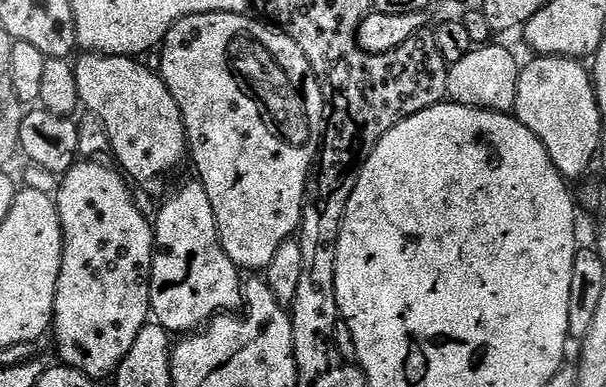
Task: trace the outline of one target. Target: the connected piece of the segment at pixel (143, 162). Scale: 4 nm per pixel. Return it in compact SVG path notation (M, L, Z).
M83 52L81 56L74 65L78 99L84 109L98 116L98 121L110 140L110 149L118 160L117 168L144 192L160 192L165 187L166 180L181 167L182 160L187 160L188 157L184 119L176 99L172 99L172 91L168 91L155 70L153 73L148 66L141 65L141 60L132 57L102 57L98 53L88 52Z

